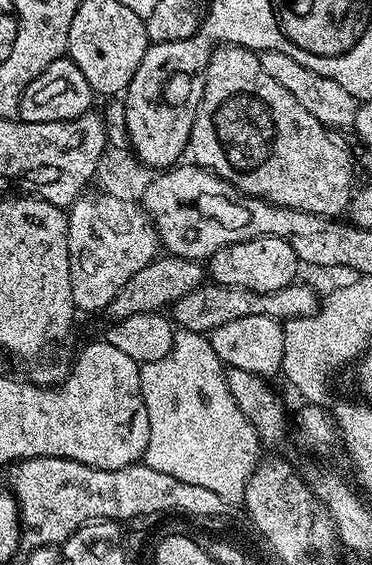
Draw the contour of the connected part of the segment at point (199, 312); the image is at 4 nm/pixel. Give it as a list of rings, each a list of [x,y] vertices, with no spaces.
[[[203,282],[170,305],[170,319],[177,329],[185,328],[191,332],[210,334],[218,326],[226,326],[226,322],[234,322],[234,318],[269,316],[287,322],[294,318],[313,316],[318,307],[318,295],[316,296],[315,290],[310,285],[300,283],[293,282],[282,290],[273,292],[251,292],[245,288]]]

